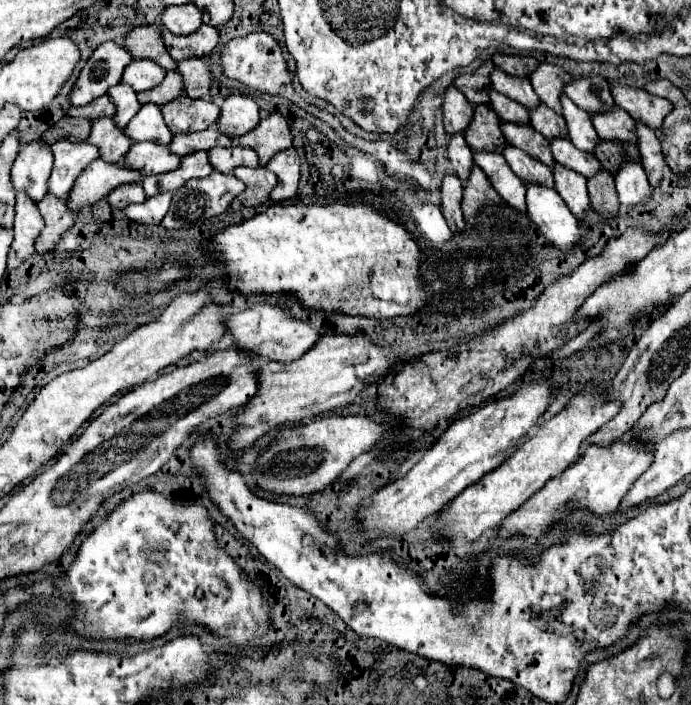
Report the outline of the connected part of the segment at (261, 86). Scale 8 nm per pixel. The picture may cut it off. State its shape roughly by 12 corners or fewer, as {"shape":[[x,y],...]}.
{"shape":[[268,32],[230,40],[226,76],[296,104],[292,72]]}

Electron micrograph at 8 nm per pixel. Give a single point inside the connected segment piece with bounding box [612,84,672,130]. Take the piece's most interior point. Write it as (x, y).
(637, 102)

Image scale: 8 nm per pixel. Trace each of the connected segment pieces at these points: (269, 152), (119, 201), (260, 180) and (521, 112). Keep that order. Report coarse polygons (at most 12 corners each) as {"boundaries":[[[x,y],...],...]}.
{"boundaries":[[[272,112],[240,146],[258,152],[260,164],[292,146],[288,120]],[[122,184],[106,200],[124,210],[144,202],[142,184]],[[236,168],[246,190],[232,210],[268,202],[278,178],[266,168]],[[494,88],[490,106],[504,122],[528,122],[528,110]]]}

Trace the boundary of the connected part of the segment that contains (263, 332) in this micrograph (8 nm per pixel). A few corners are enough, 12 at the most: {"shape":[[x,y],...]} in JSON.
{"shape":[[280,304],[230,314],[234,346],[292,362],[322,336]]}

